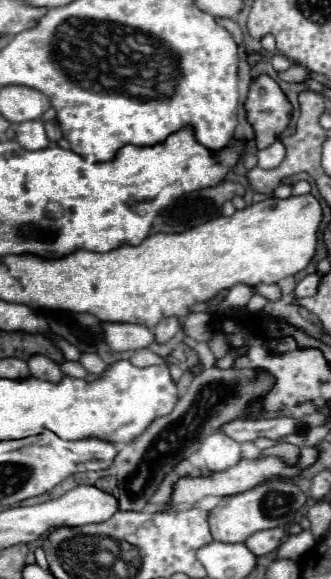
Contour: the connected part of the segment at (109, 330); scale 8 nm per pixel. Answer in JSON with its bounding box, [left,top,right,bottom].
[102,322,154,352]

